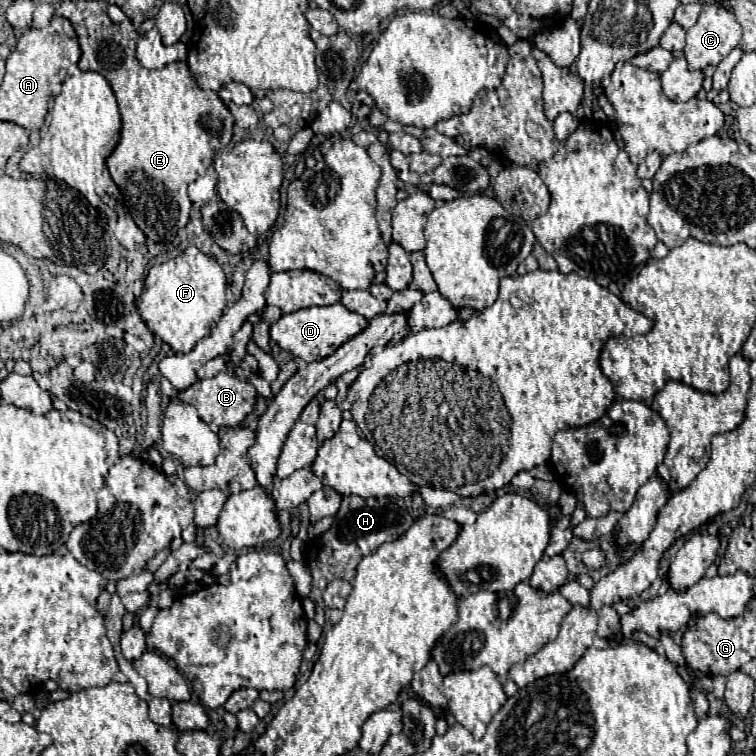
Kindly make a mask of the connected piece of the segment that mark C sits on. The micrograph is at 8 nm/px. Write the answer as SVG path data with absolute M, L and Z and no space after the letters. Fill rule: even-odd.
M705 4L703 12L687 30L685 60L689 70L703 70L707 66L717 66L741 40L741 26L729 10L723 6Z

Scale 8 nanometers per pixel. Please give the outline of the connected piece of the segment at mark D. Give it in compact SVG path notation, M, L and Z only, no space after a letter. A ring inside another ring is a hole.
M337 302L331 306L309 306L293 314L283 314L277 322L271 324L269 336L281 350L305 362L313 362L331 356L343 342L347 342L349 338L353 338L365 328L367 328L367 320L363 316L349 312L341 302Z

